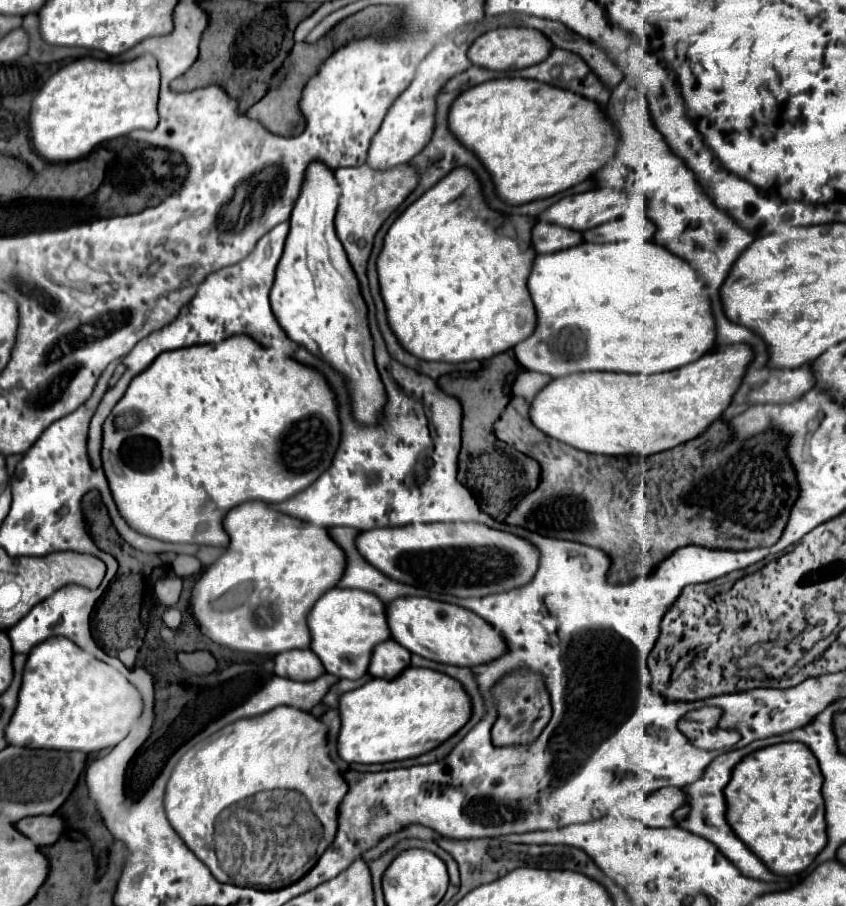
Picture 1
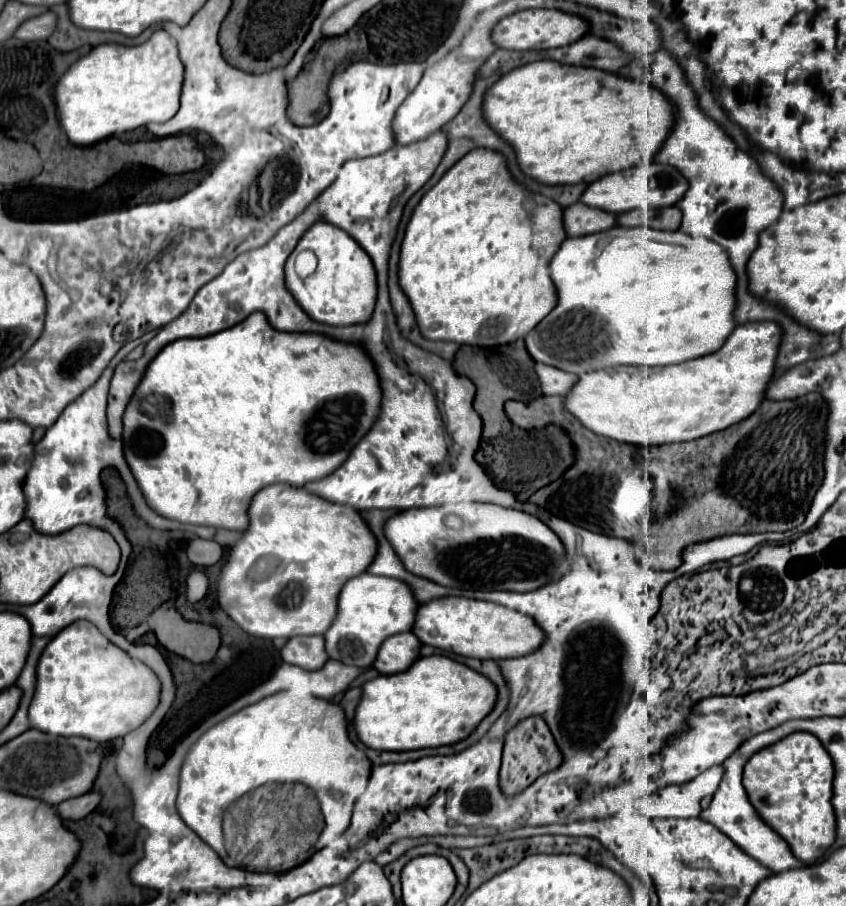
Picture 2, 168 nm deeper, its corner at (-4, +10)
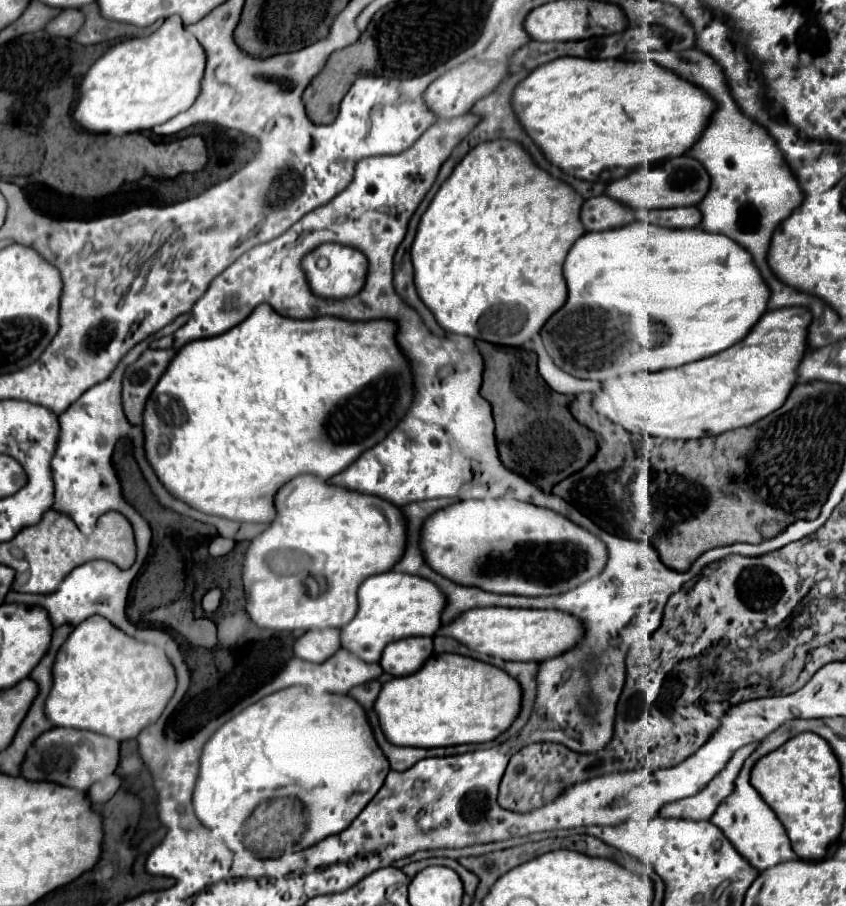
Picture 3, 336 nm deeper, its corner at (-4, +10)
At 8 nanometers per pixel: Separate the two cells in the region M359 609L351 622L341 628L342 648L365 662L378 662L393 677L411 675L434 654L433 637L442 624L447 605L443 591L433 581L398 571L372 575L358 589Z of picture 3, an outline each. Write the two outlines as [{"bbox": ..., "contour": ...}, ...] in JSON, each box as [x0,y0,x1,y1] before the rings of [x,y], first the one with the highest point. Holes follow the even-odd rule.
[{"bbox":[341,571,447,662],"contour":[[[398,571],[372,575],[358,589],[359,609],[351,622],[341,628],[342,648],[351,650],[365,662],[379,662],[385,647],[407,637],[435,637],[447,605],[443,591],[433,581]]]},{"bbox":[378,637,433,677],"contour":[[[407,637],[387,645],[378,663],[385,673],[403,677],[419,671],[433,654],[433,637]]]}]

